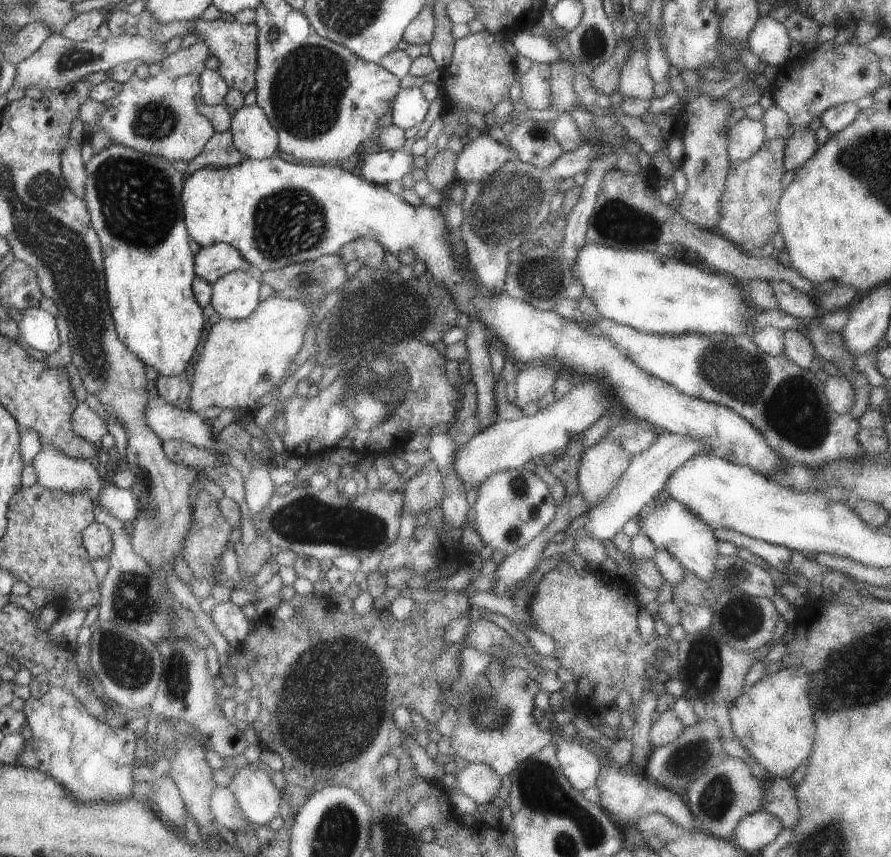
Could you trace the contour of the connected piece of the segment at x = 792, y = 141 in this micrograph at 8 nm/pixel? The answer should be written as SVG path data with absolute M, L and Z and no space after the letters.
M809 127L798 131L794 130L786 142L784 152L785 170L796 171L807 164L808 160L818 153L818 146L815 131L810 130Z

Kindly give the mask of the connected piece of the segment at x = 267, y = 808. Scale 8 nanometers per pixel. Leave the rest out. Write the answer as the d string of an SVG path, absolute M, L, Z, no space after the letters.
M257 764L237 768L228 788L233 791L244 818L256 826L270 825L286 797L274 786L270 774Z

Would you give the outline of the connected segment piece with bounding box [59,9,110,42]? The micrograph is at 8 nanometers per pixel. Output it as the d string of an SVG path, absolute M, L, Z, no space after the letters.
M110 9L93 10L76 16L59 33L63 38L75 42L85 42L95 38L102 24L107 23Z

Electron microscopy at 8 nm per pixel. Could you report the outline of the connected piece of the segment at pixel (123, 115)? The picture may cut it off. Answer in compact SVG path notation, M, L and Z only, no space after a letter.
M162 69L158 76L148 76L140 80L134 74L123 90L112 100L104 102L104 112L94 127L84 129L87 139L99 131L106 131L118 145L140 153L155 155L175 163L177 160L190 163L206 149L207 143L214 136L214 128L208 118L198 112L196 96L202 87L198 75L188 74L180 77L170 75Z

